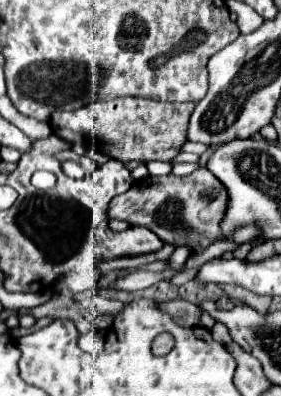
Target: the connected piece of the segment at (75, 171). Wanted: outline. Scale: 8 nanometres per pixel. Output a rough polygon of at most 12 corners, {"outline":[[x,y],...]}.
{"outline":[[63,161],[67,177],[85,177],[85,169],[77,161]]}

